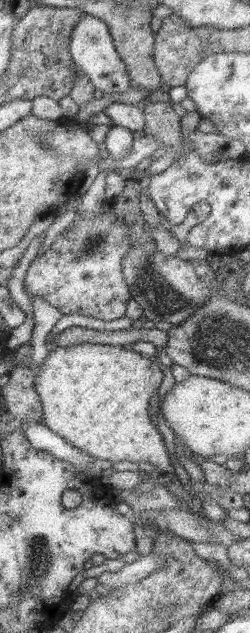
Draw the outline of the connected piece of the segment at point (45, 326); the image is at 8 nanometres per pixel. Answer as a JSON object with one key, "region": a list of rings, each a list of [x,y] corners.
{"region":[[[32,296],[31,304],[34,307],[34,330],[32,332],[31,347],[32,358],[40,365],[46,360],[51,351],[46,343],[46,337],[52,333],[56,323],[62,318],[62,312],[50,305],[39,296]]]}

